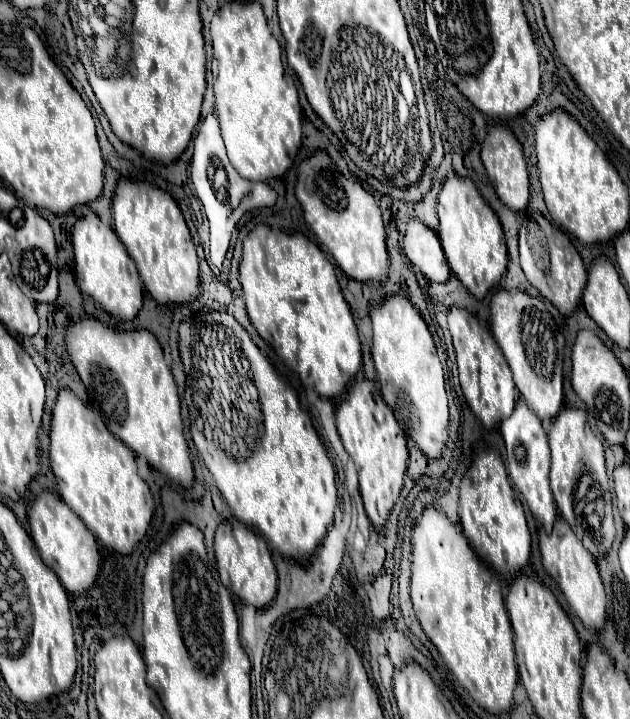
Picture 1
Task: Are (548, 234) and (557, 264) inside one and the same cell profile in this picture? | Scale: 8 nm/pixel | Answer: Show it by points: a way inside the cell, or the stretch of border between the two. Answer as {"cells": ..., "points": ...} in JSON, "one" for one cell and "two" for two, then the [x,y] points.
{"cells":"one","points":[[553,249]]}

